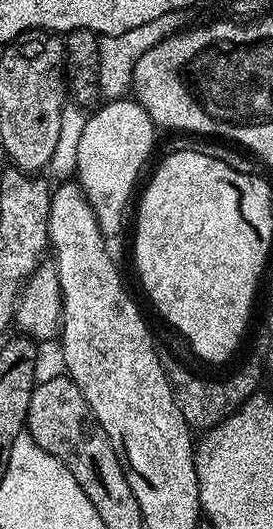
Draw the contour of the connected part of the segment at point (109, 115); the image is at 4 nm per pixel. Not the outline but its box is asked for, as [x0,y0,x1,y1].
[74,96,157,236]

